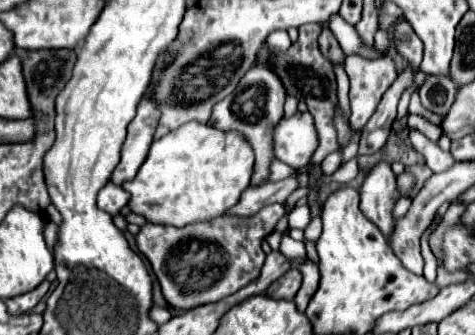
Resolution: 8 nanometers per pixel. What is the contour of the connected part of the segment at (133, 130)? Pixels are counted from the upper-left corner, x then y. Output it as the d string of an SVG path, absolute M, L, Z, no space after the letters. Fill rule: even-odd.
M145 96L143 102L139 104L137 116L131 120L131 126L127 130L127 140L123 142L123 150L121 150L121 162L113 170L113 178L111 178L113 184L121 186L123 182L131 180L137 174L141 162L147 158L157 122L159 122L159 110L157 106L153 106L151 98Z

